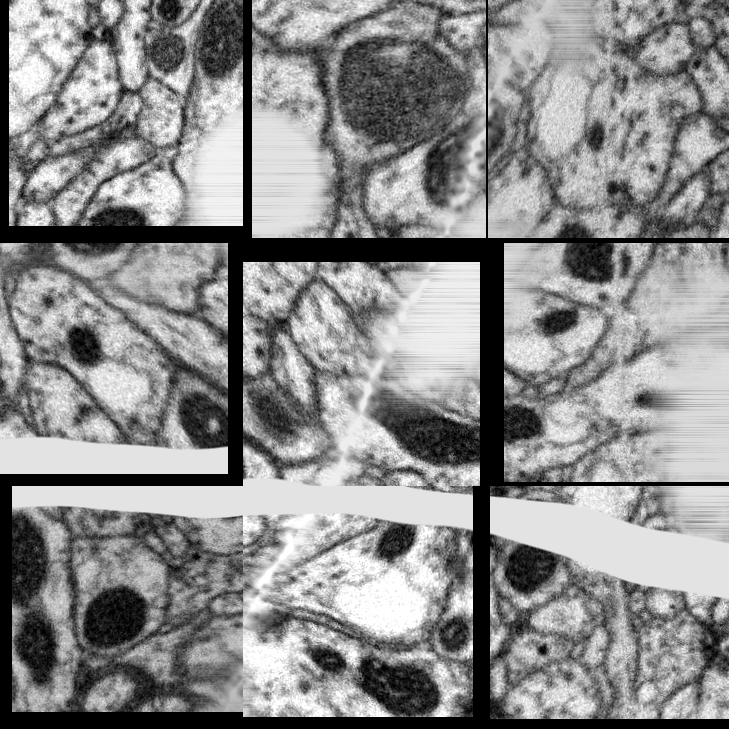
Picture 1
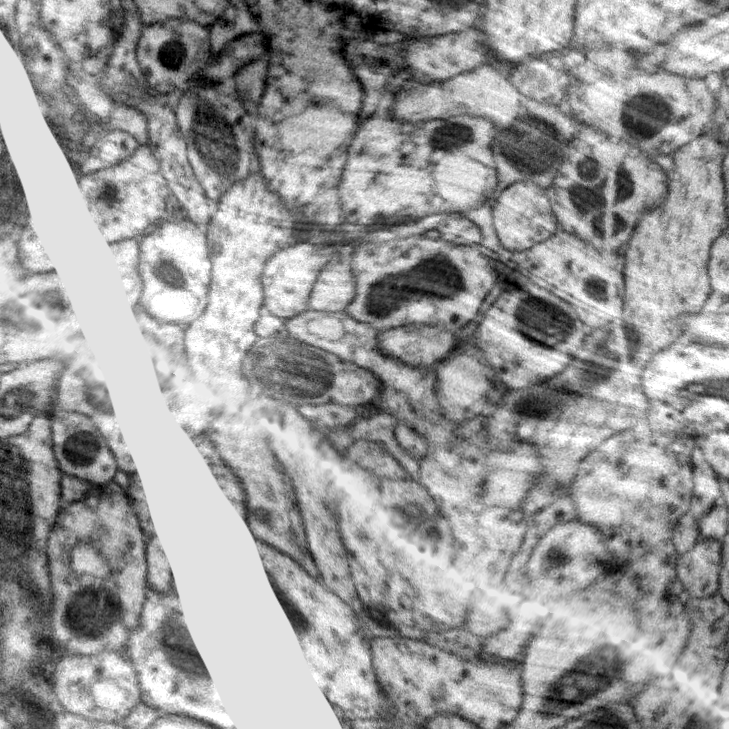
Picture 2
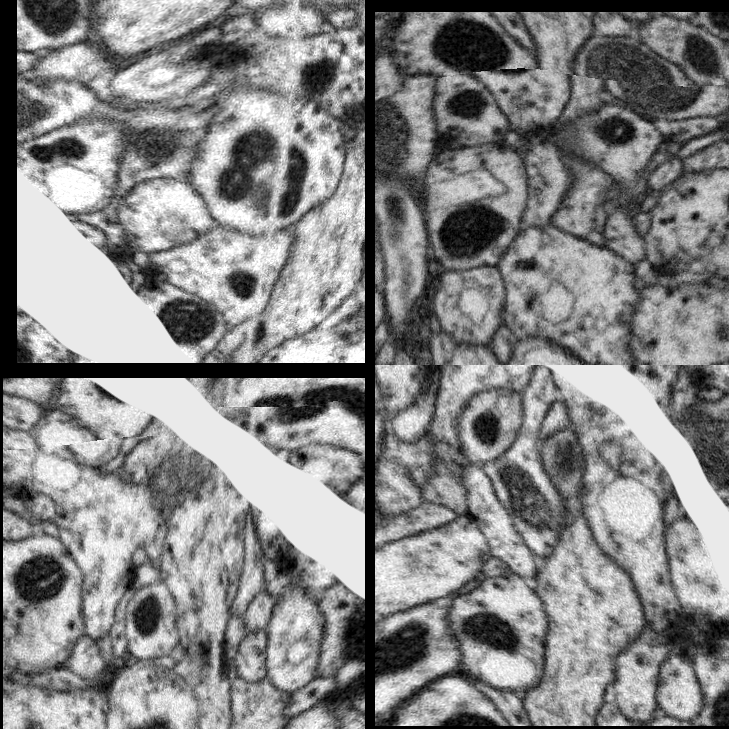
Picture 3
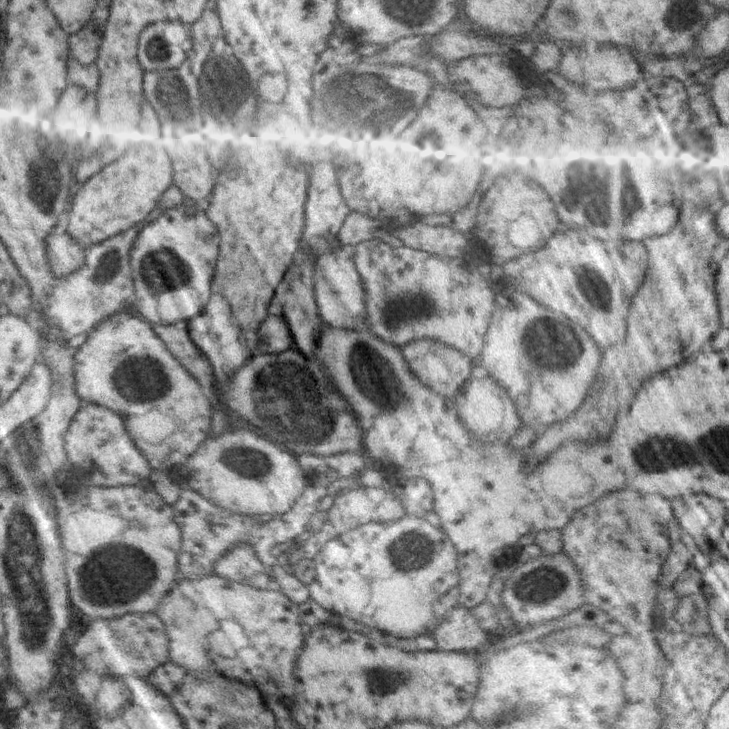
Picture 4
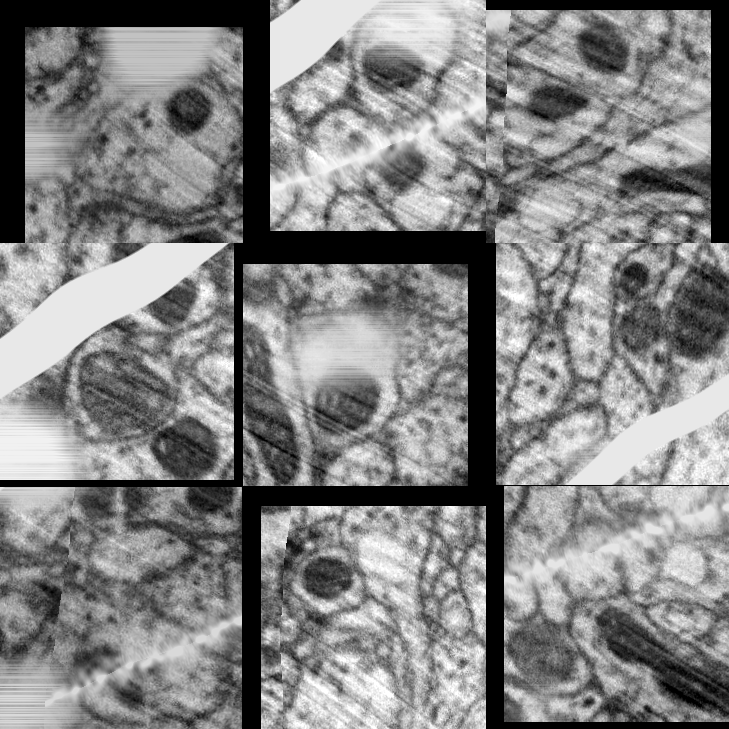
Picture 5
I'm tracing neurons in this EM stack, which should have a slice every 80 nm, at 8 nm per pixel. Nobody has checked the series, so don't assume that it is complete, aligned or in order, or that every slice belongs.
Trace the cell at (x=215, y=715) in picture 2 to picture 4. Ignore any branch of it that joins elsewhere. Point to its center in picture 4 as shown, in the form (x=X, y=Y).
(x=245, y=631)

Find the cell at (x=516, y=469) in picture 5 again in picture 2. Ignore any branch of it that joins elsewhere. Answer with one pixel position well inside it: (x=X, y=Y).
(x=118, y=204)

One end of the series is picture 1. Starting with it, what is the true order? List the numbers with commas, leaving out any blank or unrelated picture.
1, 5, 4, 3, 2

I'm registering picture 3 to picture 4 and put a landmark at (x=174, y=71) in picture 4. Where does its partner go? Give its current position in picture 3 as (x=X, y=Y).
(x=508, y=447)

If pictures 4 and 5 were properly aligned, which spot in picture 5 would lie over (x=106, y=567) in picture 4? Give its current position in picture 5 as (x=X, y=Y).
(x=335, y=392)

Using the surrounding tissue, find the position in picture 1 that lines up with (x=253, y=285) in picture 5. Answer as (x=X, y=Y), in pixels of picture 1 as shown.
(x=7, y=424)

